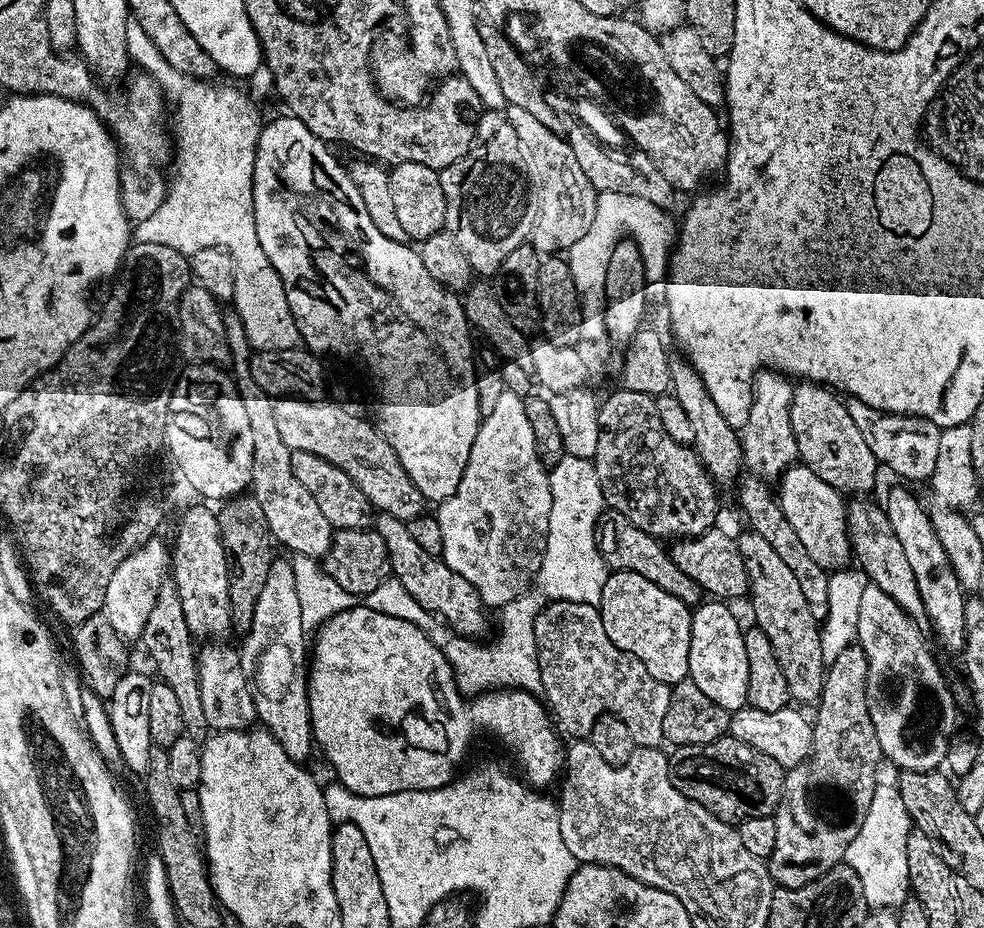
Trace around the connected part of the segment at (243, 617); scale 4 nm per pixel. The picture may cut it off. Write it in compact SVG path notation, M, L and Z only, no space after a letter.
M237 494L221 503L216 517L220 527L222 546L228 555L228 581L230 582L230 614L232 628L243 634L250 630L250 622L254 620L254 605L258 602L258 594L266 580L266 574L274 559L274 541L272 531L266 522L266 514L262 514L262 506L258 506L258 498L251 494Z

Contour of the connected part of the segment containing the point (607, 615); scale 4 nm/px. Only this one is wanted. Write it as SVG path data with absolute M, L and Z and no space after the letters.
M616 570L611 573L602 586L602 598L599 605L602 626L618 650L628 652L658 682L669 686L689 679L690 630L692 629L692 612L674 594L666 594L662 586L642 578L642 574Z

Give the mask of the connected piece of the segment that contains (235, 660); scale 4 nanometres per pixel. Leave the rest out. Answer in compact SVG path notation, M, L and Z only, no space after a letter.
M208 642L199 649L196 665L200 675L200 689L202 690L202 711L206 713L206 722L209 729L216 732L242 732L257 723L256 707L252 697L252 688L248 684L246 674L242 670L240 653L228 642Z

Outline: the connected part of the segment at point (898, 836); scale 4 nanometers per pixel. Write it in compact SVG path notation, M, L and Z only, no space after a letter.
M875 807L866 810L866 818L862 818L862 826L858 826L858 834L854 834L854 842L850 842L843 863L851 866L854 874L858 874L858 882L862 882L862 894L866 894L869 909L896 910L910 892L910 864L906 860L906 838L909 829L876 828L876 813Z

